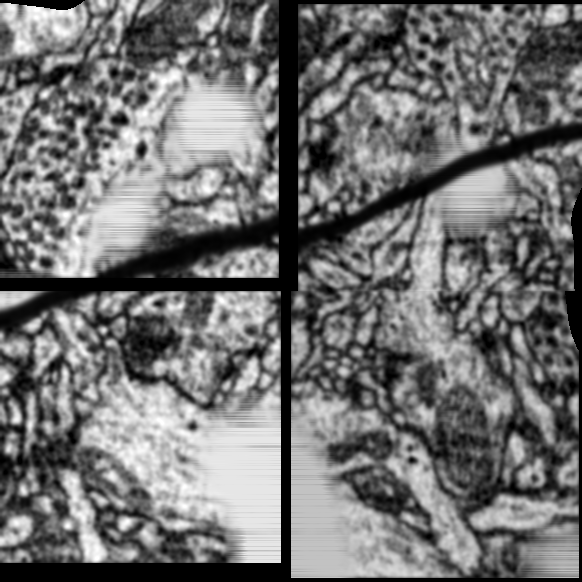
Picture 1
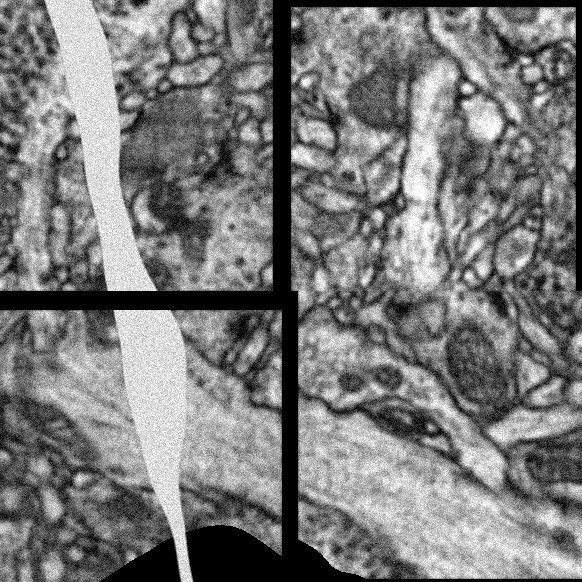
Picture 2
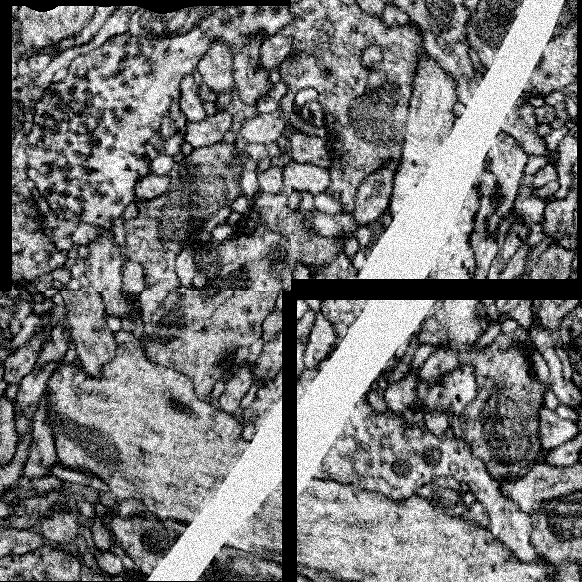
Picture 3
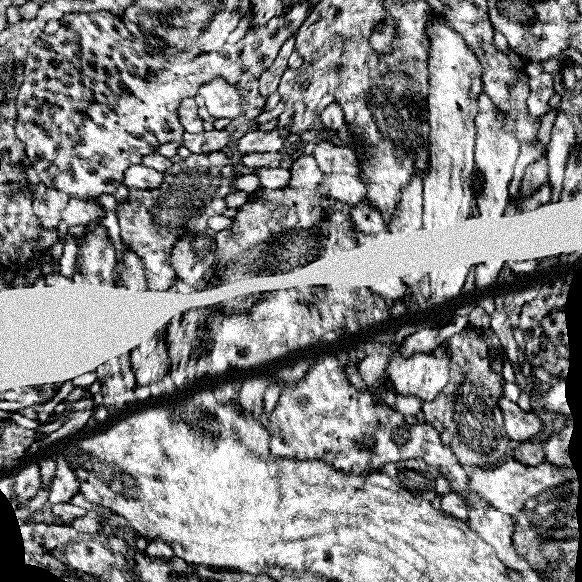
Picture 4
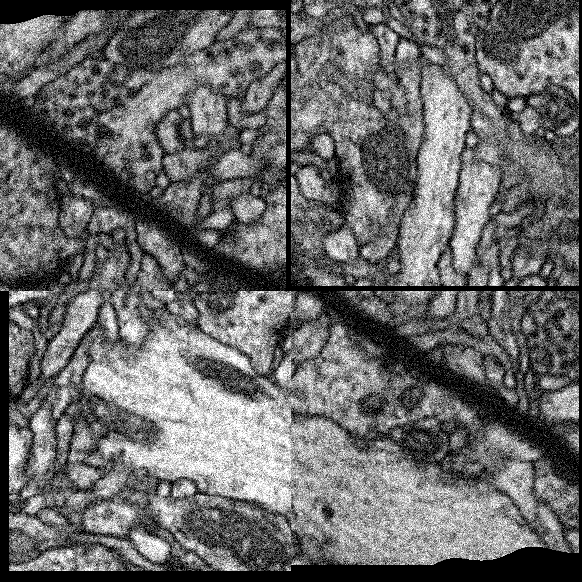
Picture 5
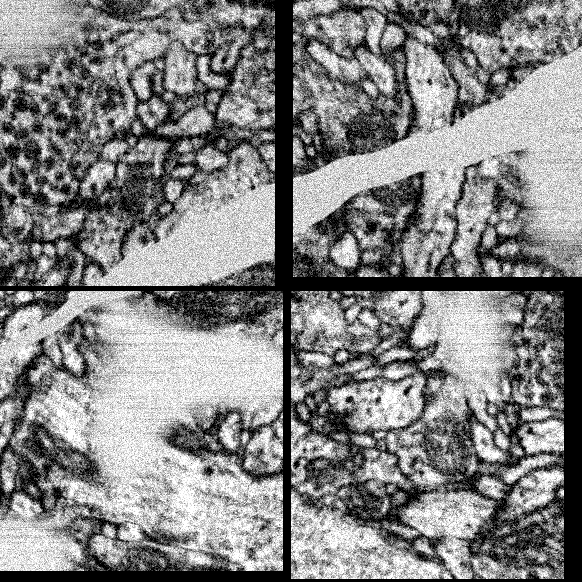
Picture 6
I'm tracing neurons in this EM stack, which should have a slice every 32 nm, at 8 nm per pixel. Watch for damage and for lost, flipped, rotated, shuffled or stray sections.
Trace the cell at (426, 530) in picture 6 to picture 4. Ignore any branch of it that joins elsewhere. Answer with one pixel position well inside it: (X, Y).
(506, 491)

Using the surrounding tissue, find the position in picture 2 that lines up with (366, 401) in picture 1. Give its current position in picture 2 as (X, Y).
(376, 336)

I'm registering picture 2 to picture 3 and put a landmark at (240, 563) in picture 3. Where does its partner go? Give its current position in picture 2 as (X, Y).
(190, 506)

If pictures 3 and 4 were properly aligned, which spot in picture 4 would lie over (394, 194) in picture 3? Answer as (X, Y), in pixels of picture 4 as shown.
(426, 212)

